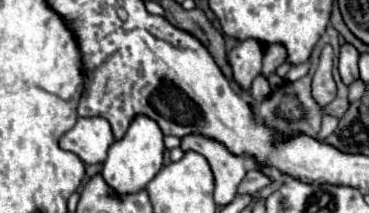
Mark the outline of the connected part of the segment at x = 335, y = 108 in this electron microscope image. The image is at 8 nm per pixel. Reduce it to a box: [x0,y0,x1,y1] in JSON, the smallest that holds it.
[326,66,348,118]

